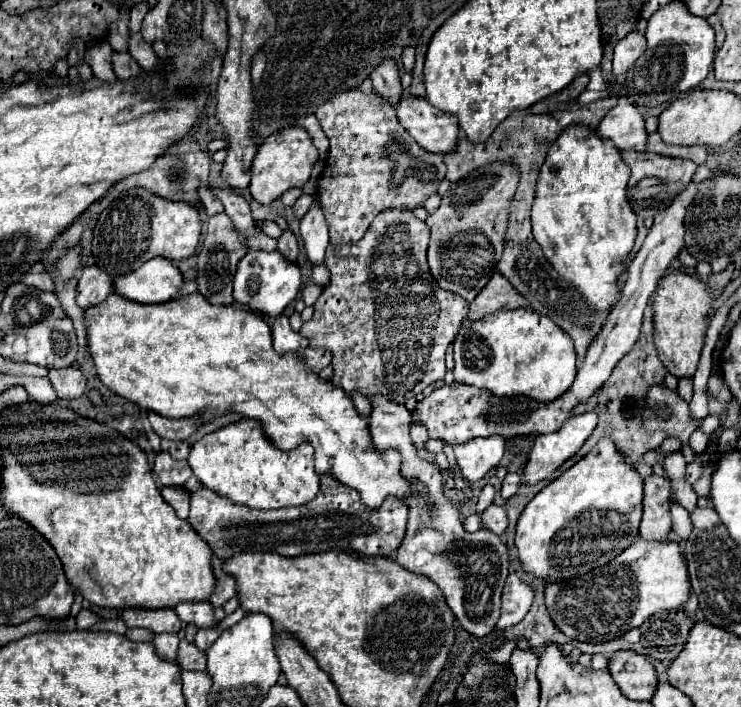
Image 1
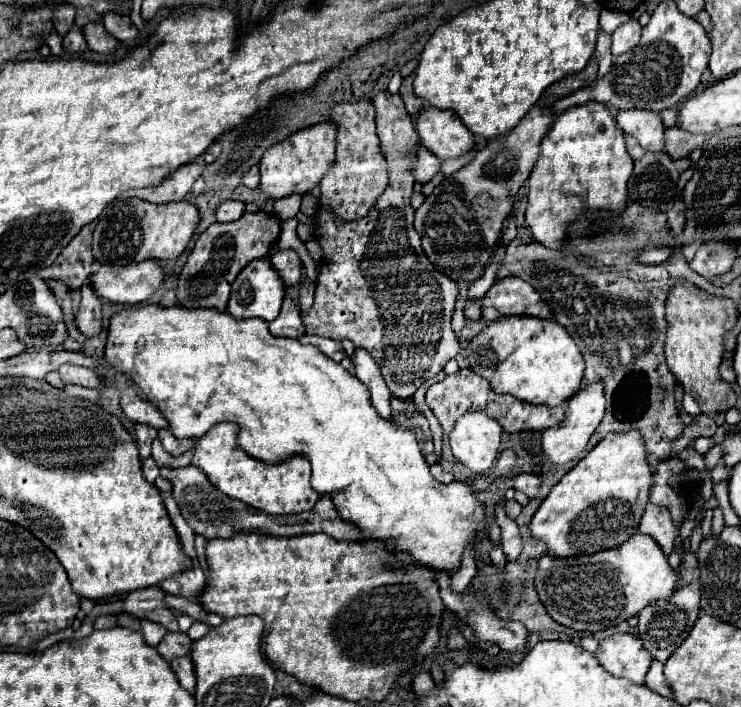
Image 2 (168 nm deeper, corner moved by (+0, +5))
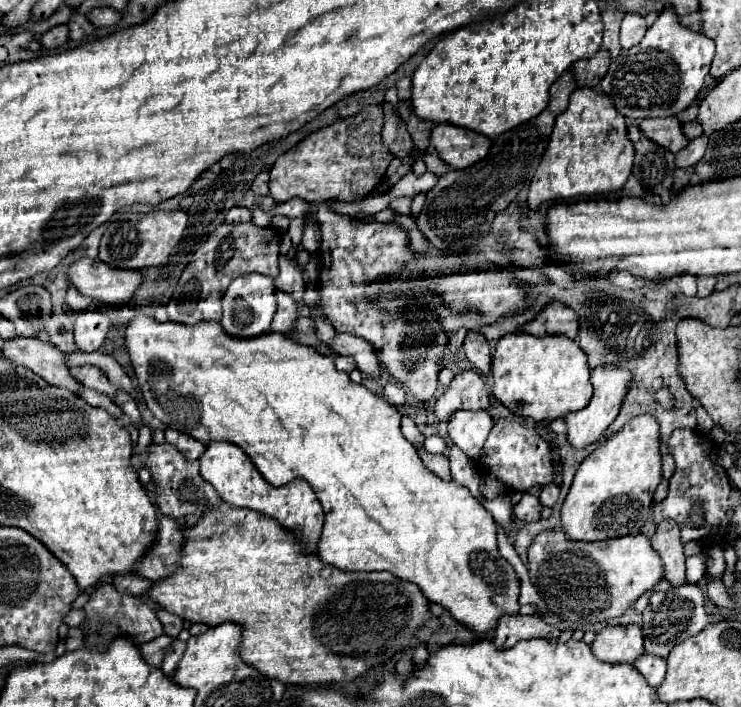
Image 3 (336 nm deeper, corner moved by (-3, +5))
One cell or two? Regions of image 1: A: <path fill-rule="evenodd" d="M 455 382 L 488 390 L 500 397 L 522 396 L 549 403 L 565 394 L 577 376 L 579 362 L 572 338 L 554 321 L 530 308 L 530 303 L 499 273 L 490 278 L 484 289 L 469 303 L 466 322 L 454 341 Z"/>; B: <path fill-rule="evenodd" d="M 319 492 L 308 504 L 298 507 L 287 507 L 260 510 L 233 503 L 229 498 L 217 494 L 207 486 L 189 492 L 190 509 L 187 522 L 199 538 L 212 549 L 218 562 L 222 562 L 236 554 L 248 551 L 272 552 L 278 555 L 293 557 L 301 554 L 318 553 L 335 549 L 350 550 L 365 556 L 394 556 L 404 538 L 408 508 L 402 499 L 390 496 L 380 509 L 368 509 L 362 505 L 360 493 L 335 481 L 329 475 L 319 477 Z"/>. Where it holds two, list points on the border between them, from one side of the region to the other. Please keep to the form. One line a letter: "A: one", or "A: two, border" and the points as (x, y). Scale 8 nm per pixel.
A: two, border (529, 308), (500, 309), (486, 314), (480, 320), (466, 321)
B: one

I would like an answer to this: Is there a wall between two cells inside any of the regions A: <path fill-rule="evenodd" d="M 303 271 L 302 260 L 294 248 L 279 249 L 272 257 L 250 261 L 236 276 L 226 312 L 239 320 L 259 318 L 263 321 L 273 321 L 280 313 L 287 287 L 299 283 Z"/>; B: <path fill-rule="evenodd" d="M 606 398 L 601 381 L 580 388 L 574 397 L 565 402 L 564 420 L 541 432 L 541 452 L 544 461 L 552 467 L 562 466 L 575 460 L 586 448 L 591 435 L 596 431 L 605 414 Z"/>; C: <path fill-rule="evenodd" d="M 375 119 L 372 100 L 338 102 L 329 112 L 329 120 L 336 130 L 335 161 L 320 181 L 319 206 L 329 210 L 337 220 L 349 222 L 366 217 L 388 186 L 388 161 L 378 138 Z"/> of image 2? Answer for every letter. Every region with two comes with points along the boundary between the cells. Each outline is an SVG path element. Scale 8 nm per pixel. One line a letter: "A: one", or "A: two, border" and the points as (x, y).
A: two, border (269, 258), (268, 261), (276, 269), (286, 288)
B: one
C: one

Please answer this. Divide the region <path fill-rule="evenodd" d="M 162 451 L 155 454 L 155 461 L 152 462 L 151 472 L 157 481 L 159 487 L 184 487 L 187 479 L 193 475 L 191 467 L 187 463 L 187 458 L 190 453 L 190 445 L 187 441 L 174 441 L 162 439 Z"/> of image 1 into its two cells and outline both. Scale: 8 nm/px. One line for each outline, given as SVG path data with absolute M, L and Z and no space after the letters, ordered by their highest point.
M162 439L161 442L161 450L170 454L171 458L175 458L175 460L184 460L188 458L191 447L187 441Z
M161 451L155 454L151 472L159 487L184 487L187 479L193 475L187 459L175 460L170 454Z

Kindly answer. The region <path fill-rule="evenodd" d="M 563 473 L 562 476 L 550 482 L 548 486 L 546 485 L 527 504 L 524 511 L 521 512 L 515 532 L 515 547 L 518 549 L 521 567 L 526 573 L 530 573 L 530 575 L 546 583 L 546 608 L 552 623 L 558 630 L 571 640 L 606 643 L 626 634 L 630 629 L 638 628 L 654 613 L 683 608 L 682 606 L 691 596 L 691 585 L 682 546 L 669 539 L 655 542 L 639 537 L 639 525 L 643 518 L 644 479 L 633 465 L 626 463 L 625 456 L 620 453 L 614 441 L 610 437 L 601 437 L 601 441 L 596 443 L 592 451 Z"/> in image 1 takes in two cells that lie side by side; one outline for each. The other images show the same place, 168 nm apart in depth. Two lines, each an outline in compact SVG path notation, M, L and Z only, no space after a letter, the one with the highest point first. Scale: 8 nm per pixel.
M601 437L592 451L563 473L533 497L516 526L515 547L521 567L544 583L567 581L605 566L638 540L643 518L644 479L626 463L610 437Z
M642 537L605 566L567 581L546 583L545 588L552 623L567 638L592 643L614 640L659 611L683 608L691 596L682 546L669 539L655 542Z

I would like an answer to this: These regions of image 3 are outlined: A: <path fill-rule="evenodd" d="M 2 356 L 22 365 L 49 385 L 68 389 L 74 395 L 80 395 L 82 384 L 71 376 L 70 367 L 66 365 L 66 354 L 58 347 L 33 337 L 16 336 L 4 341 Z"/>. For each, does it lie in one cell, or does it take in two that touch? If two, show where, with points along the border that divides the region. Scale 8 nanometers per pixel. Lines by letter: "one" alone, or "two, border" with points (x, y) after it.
A: one

